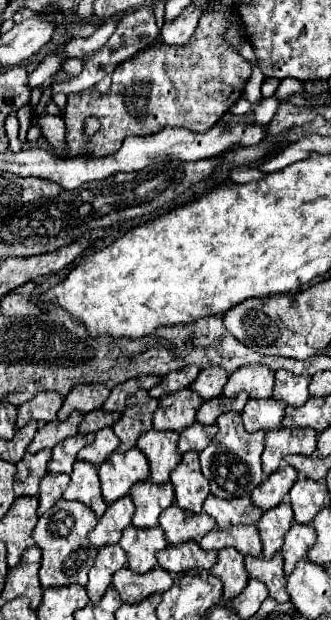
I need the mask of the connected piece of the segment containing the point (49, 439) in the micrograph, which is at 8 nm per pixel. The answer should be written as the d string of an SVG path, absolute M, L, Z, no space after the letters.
M74 411L66 421L50 421L50 423L44 423L36 431L32 443L28 445L28 453L38 453L40 449L52 449L54 445L58 445L66 437L76 435L80 421L82 421L82 413L80 411Z

